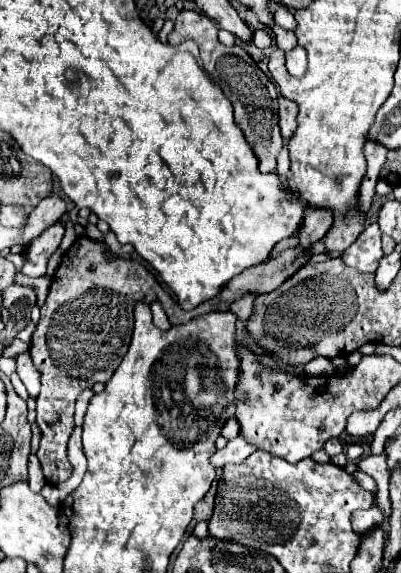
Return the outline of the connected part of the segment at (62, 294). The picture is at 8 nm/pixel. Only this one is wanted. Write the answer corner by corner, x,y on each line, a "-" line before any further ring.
87,236
75,240
75,244
63,254
61,266
53,276
49,296
41,306
41,320
31,338
29,354
35,368
41,372
41,392
37,396
37,424
43,432
37,458
41,462
47,482
59,484
71,476
71,464
67,458
67,440
75,428
73,412
75,398
81,390
93,388
97,382
107,382
125,358
131,330
133,308
137,302
161,302
171,324
187,324
191,318
219,310
227,312
229,306
245,294
267,294
291,278
299,268
309,262
309,246
287,248
277,258
271,258
259,266
247,268
223,288
219,296
199,304
195,310
185,312
177,302
161,288
153,274
135,260
107,260
103,254
103,242
93,242

